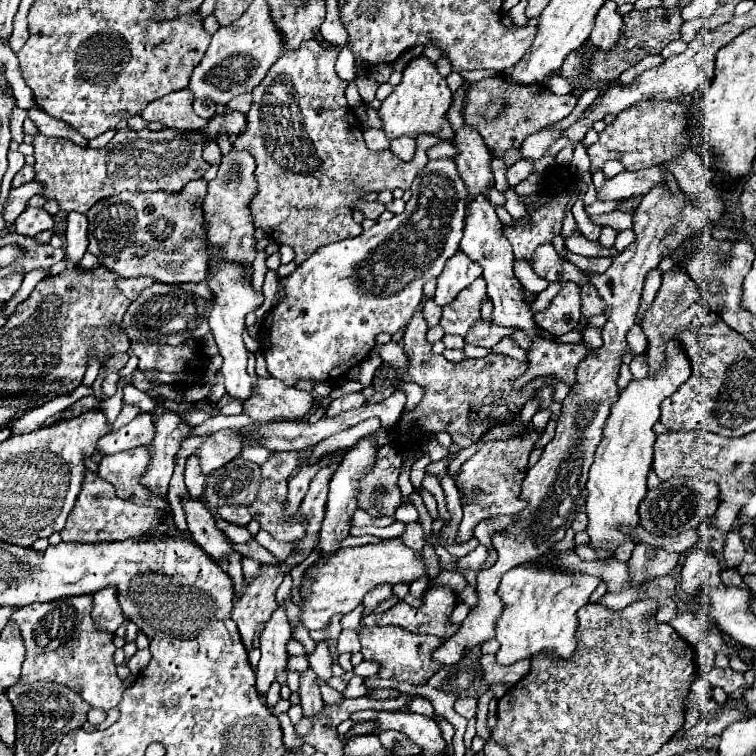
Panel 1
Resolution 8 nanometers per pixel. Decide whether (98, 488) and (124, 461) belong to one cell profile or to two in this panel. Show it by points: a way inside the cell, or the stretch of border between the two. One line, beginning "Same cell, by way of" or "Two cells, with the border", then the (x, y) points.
Two cells, with the border (98, 475), (113, 485), (116, 495), (120, 499), (136, 502), (136, 505), (167, 509)

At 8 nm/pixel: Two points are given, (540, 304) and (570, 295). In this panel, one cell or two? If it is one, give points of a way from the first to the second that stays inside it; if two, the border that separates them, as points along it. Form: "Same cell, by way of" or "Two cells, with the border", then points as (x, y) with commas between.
Two cells, with the border (533, 314), (544, 311), (552, 302), (552, 299), (558, 295), (562, 287), (564, 287), (565, 282)

